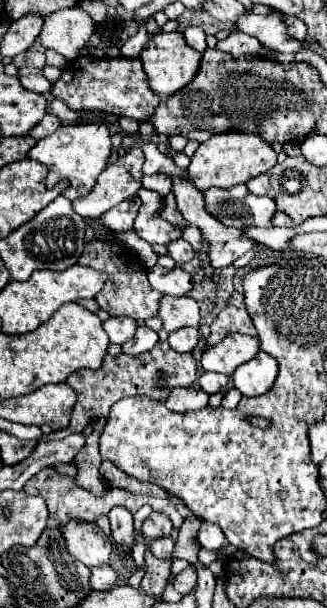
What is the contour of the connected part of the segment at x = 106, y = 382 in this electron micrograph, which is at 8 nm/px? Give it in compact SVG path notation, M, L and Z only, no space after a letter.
M159 341L155 349L135 357L125 353L115 357L107 355L103 359L103 369L81 369L71 373L71 377L67 377L67 383L77 391L77 403L71 415L71 425L67 429L45 435L41 441L63 439L63 437L69 437L71 433L81 433L89 425L89 421L97 417L107 417L111 405L123 397L147 395L151 399L165 401L173 387L191 387L195 379L197 379L195 357L191 353L183 353L183 355L175 353L167 341Z

